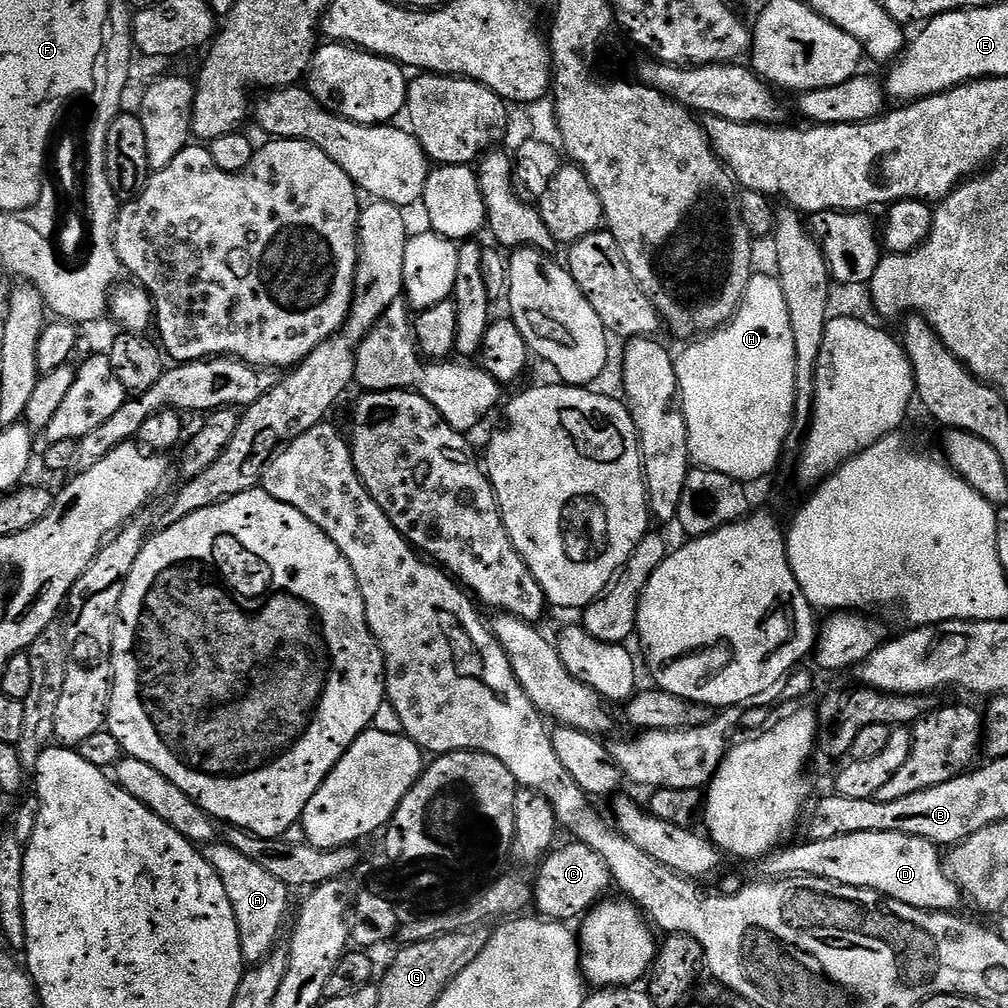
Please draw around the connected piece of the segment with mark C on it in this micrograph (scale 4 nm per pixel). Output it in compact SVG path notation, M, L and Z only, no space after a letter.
M571 842L565 848L557 847L548 853L539 867L540 877L534 880L534 908L537 908L541 917L561 922L579 921L581 917L592 911L601 900L609 895L608 887L612 888L614 879L606 862L602 860L602 854L594 854L590 846L579 842Z

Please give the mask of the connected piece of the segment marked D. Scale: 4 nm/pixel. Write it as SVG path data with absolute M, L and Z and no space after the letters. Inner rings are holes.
M867 832L803 843L781 847L767 857L762 864L768 871L767 875L772 878L826 878L846 886L881 892L892 900L906 902L906 906L914 906L927 912L955 913L959 909L956 907L960 904L961 885L950 875L946 864L944 868L940 861L941 849L926 838L893 832ZM792 846L793 848L788 848Z

